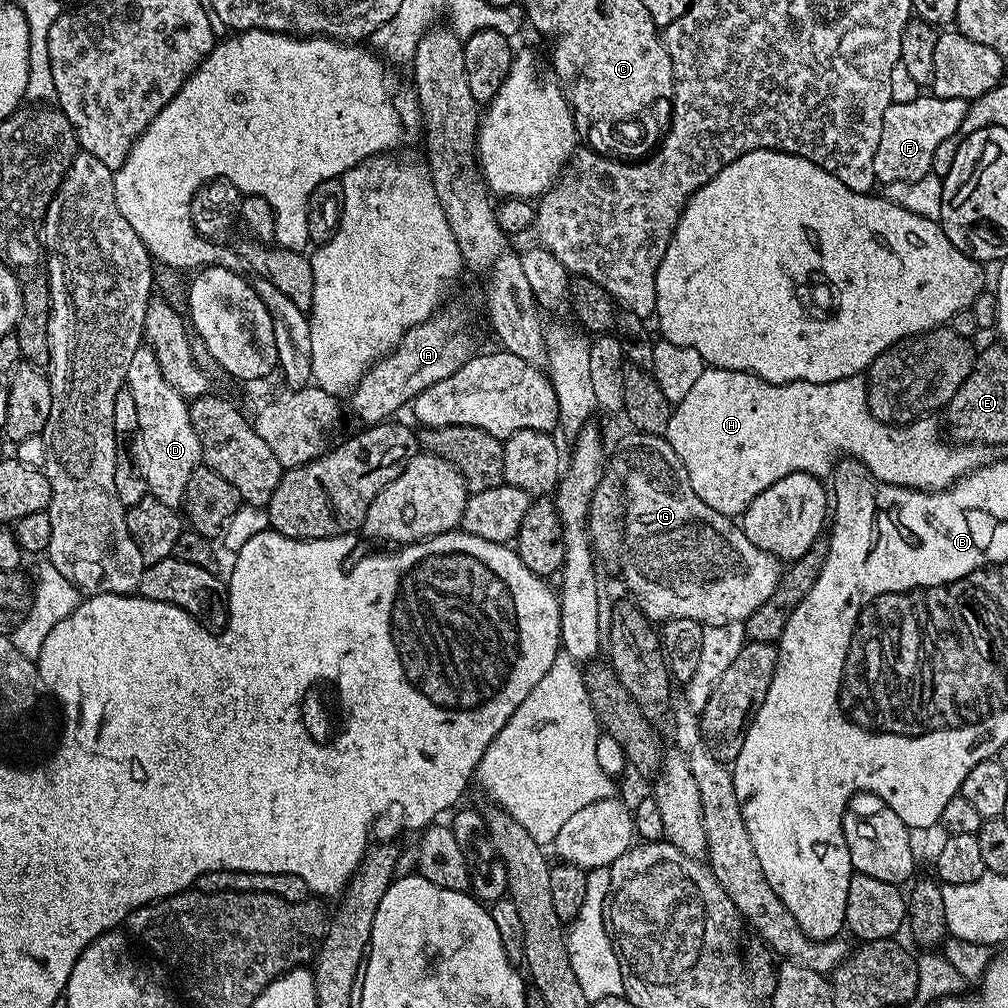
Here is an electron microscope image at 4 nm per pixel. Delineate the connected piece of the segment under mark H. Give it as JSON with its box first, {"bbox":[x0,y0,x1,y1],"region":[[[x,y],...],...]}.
{"bbox":[666,366,990,518],"region":[[[708,366],[705,367],[702,378],[698,378],[698,382],[694,382],[690,394],[686,394],[686,398],[682,398],[682,402],[675,404],[667,417],[666,439],[670,442],[670,446],[674,446],[674,454],[678,454],[678,458],[682,458],[682,466],[686,466],[686,474],[690,478],[690,486],[694,486],[694,494],[698,494],[698,498],[702,498],[702,502],[706,502],[706,506],[718,510],[718,514],[740,518],[743,517],[745,508],[750,506],[750,502],[754,502],[754,498],[758,498],[758,494],[762,494],[763,488],[774,486],[774,482],[786,478],[786,474],[805,472],[821,478],[831,477],[832,467],[836,465],[839,456],[865,464],[868,473],[874,479],[882,481],[883,484],[893,484],[899,488],[917,488],[920,492],[942,492],[945,488],[952,487],[960,477],[968,475],[973,468],[989,463],[990,455],[988,456],[989,449],[987,447],[979,444],[957,444],[949,442],[947,439],[944,441],[940,437],[940,432],[936,429],[934,421],[935,419],[925,418],[903,426],[878,422],[872,417],[868,409],[868,385],[863,375],[842,378],[838,382],[830,382],[829,384],[806,382],[805,380],[795,380],[789,384],[771,384],[762,378],[751,376],[749,372],[735,372],[734,370]]]}

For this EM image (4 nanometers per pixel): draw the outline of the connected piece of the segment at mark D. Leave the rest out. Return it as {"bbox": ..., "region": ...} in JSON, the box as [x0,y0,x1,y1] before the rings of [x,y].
{"bbox":[126,346,202,509],"region":[[[147,346],[134,350],[134,358],[130,358],[126,387],[130,390],[130,394],[134,394],[134,406],[138,406],[138,441],[140,440],[141,448],[137,447],[134,455],[137,468],[146,478],[148,495],[158,498],[158,502],[166,506],[179,509],[184,502],[186,482],[190,482],[190,474],[194,474],[194,470],[202,464],[198,434],[194,434],[194,426],[188,413],[189,401],[180,396],[178,390],[170,386],[170,382],[166,382],[162,366],[158,366],[158,358],[154,358],[152,349]]]}

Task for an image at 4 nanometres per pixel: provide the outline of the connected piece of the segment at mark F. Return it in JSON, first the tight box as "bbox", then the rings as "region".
{"bbox":[874,94,969,186],"region":[[[921,94],[916,97],[914,102],[902,102],[901,104],[891,104],[886,110],[886,114],[882,118],[882,138],[878,142],[878,154],[874,154],[874,174],[876,175],[877,181],[881,185],[891,186],[894,184],[905,184],[911,180],[917,180],[923,176],[929,175],[932,170],[932,163],[934,162],[934,150],[938,150],[938,146],[942,146],[942,142],[946,142],[946,138],[956,136],[960,132],[962,126],[962,118],[966,118],[968,113],[969,101],[963,100],[962,98],[938,98],[931,94]]]}

